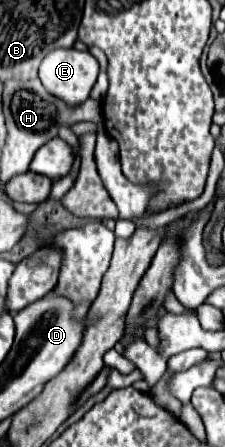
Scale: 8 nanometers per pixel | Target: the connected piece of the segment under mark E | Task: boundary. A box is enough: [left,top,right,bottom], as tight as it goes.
[40,50,98,108]

